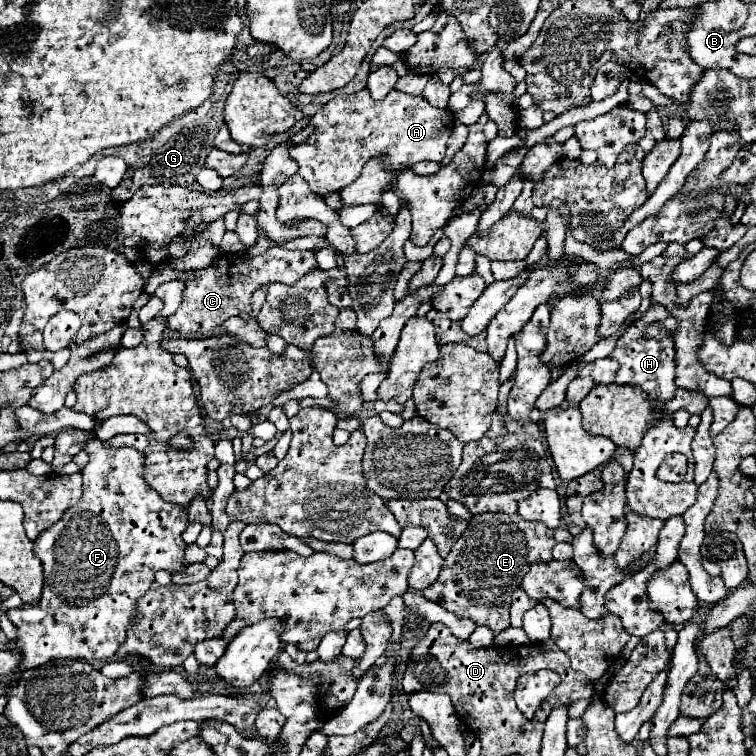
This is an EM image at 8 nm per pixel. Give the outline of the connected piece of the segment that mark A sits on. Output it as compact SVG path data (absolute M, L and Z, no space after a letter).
M368 89L352 95L336 95L312 119L316 133L304 145L290 149L298 161L298 173L310 189L324 197L330 191L340 191L362 173L362 167L372 157L382 157L384 167L402 169L418 161L444 159L446 141L454 127L454 115L448 109L438 109L426 103L424 97L412 97L402 91L390 91L386 99L376 101Z

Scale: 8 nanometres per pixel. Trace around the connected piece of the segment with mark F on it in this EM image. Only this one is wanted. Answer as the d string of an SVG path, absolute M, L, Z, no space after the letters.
M92 437L84 451L90 455L90 461L88 465L82 469L82 477L84 477L84 493L82 497L66 509L66 513L62 515L62 519L58 523L54 523L50 529L42 531L38 535L38 539L34 541L34 553L42 559L42 565L44 565L44 593L42 593L42 599L40 603L36 605L22 605L18 609L8 609L6 615L8 619L16 625L18 629L18 637L16 637L16 645L22 653L22 663L18 665L18 671L22 675L22 671L28 671L30 667L40 667L42 663L48 663L50 659L84 659L88 663L94 663L94 661L106 661L110 659L116 649L124 643L126 639L126 631L128 631L128 625L130 625L130 619L132 619L132 613L134 613L134 607L136 607L136 601L140 595L144 595L150 585L154 583L154 573L160 571L160 569L166 569L170 573L176 573L176 571L182 571L184 565L182 565L182 557L184 557L184 551L186 551L186 543L182 541L182 533L184 529L188 527L188 515L184 509L172 505L172 503L166 503L156 491L152 491L146 481L142 479L142 469L144 469L144 455L136 449L130 449L130 447L120 447L120 449L114 449L114 447L106 447L100 439Z

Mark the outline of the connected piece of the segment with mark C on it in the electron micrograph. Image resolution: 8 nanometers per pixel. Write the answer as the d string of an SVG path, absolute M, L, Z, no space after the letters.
M280 245L268 249L264 255L246 257L246 255L220 255L210 267L200 269L194 279L184 281L184 301L180 309L168 319L172 331L182 335L190 333L208 333L214 327L222 325L226 319L250 311L250 297L256 289L270 283L294 285L302 275L318 269L314 251L288 251Z

